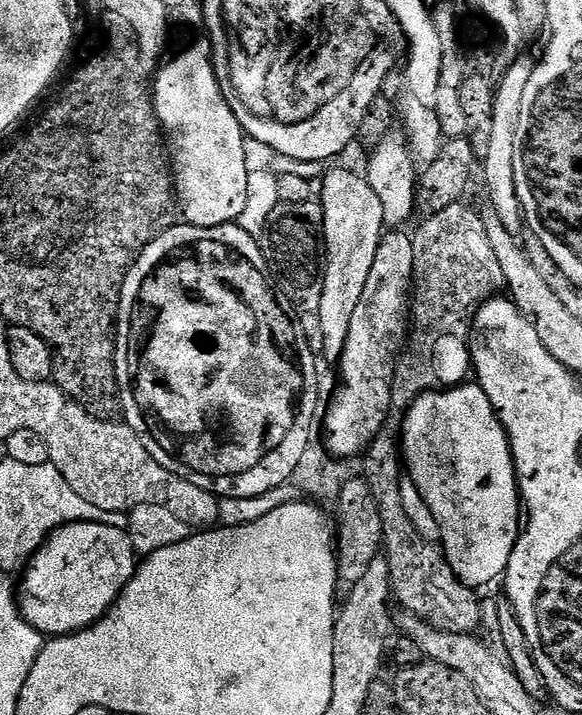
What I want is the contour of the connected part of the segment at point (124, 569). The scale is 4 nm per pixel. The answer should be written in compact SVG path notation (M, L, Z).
M78 521L63 524L48 535L44 545L33 554L30 563L23 569L24 581L18 584L18 603L24 613L24 621L45 638L71 636L97 624L108 613L112 603L120 597L120 591L132 581L138 567L138 553L132 549L127 531L114 525L92 524Z

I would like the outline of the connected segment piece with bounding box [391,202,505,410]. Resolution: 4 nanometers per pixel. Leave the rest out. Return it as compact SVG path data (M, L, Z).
M464 202L456 203L446 207L441 213L427 217L423 221L425 223L412 236L412 245L414 246L414 270L412 271L412 279L414 281L414 291L410 296L410 335L406 340L406 347L403 349L402 355L396 361L396 370L391 379L392 381L392 408L407 410L417 400L423 392L435 392L446 388L457 387L469 379L470 369L472 365L472 355L469 352L469 340L472 337L473 320L476 312L479 311L481 305L487 303L497 295L496 292L505 287L502 266L498 264L497 255L492 246L490 239L487 238L486 226L484 225L484 216L476 213L474 209L467 208Z

